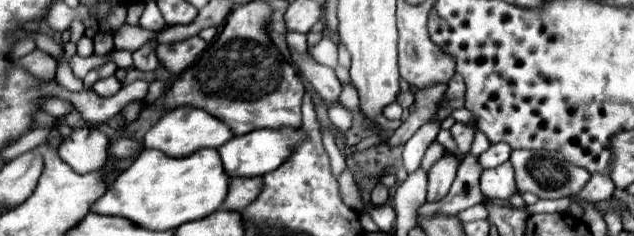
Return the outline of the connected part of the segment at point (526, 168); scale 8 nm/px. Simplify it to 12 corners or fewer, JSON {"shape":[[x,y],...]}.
{"shape":[[555,151],[511,153],[519,193],[561,199],[591,175]]}

